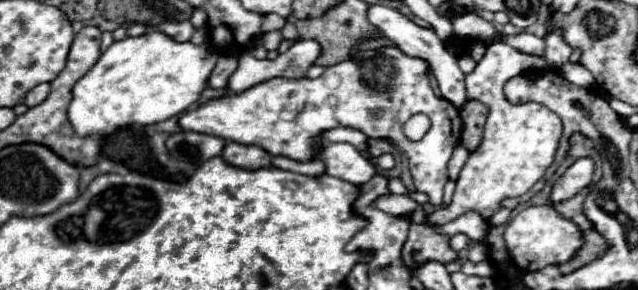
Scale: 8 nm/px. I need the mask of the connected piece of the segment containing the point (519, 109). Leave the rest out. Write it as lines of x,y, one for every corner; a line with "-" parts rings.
495,43
487,47
485,57
477,63
475,71
467,75
465,83
469,99
477,99
489,109
485,135
481,145
469,155
469,161
457,179
451,205
431,213
431,223
449,223
467,211
477,211
489,219
495,211
501,209
503,199
525,195
551,167
563,135
561,119
539,103
513,105
503,93
503,85
509,77
515,77
530,68
553,69
537,55
527,55
505,43

